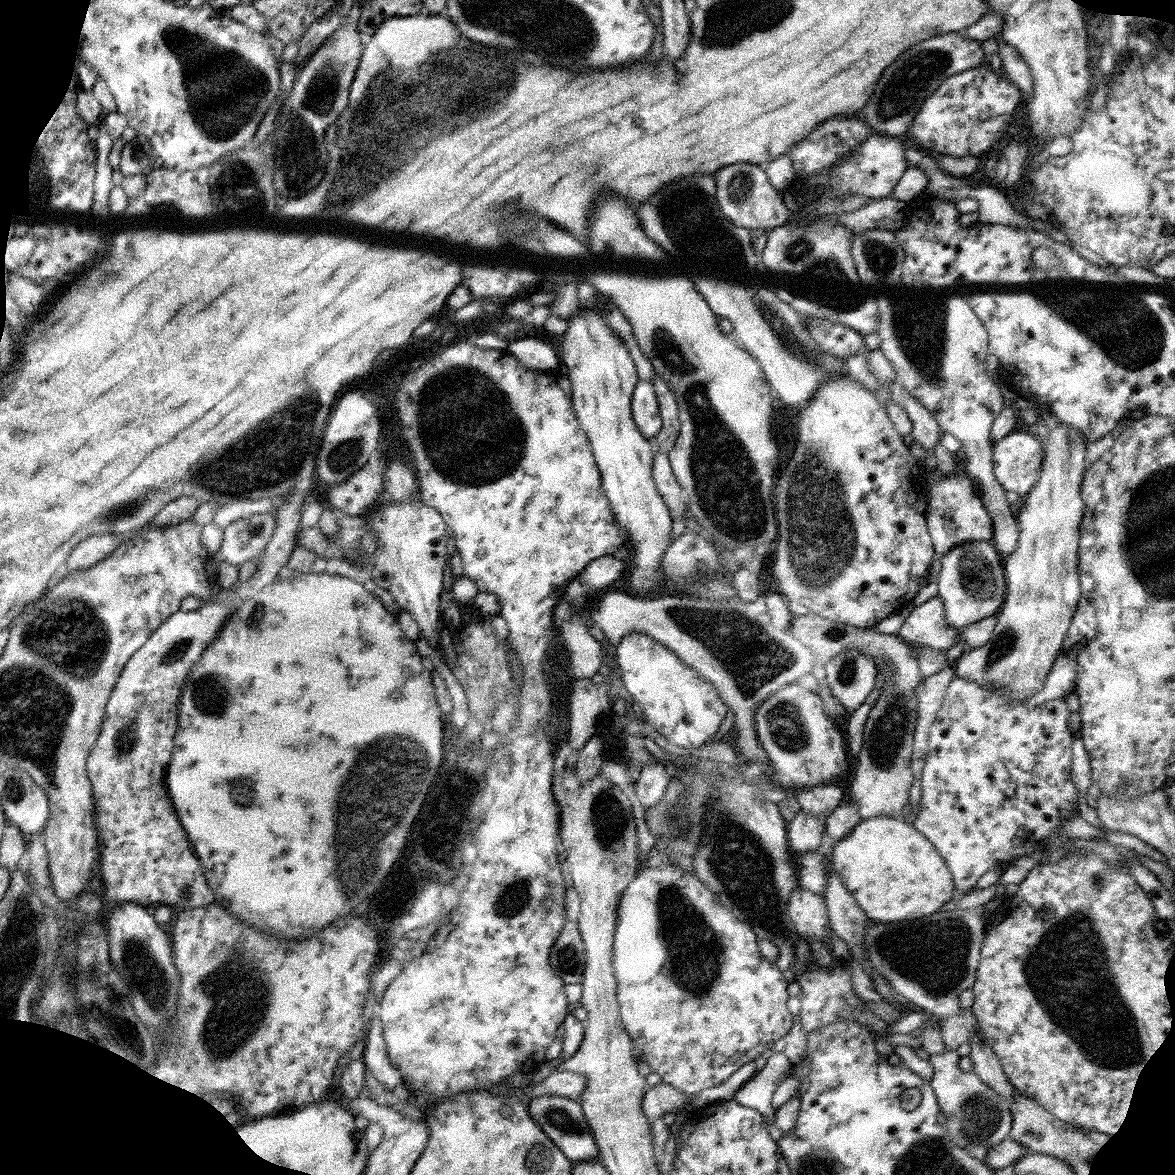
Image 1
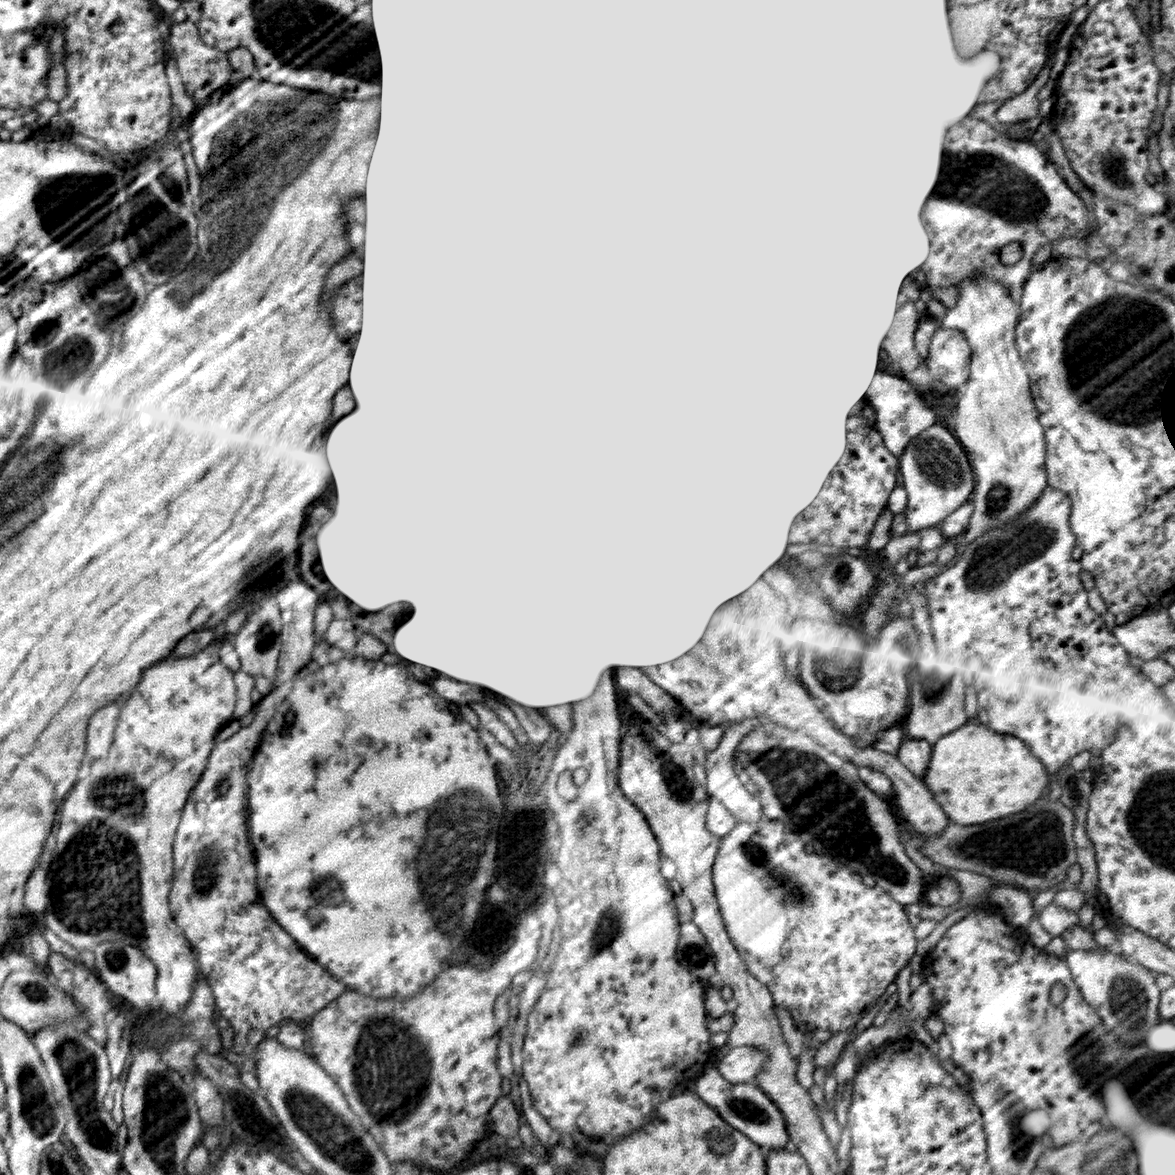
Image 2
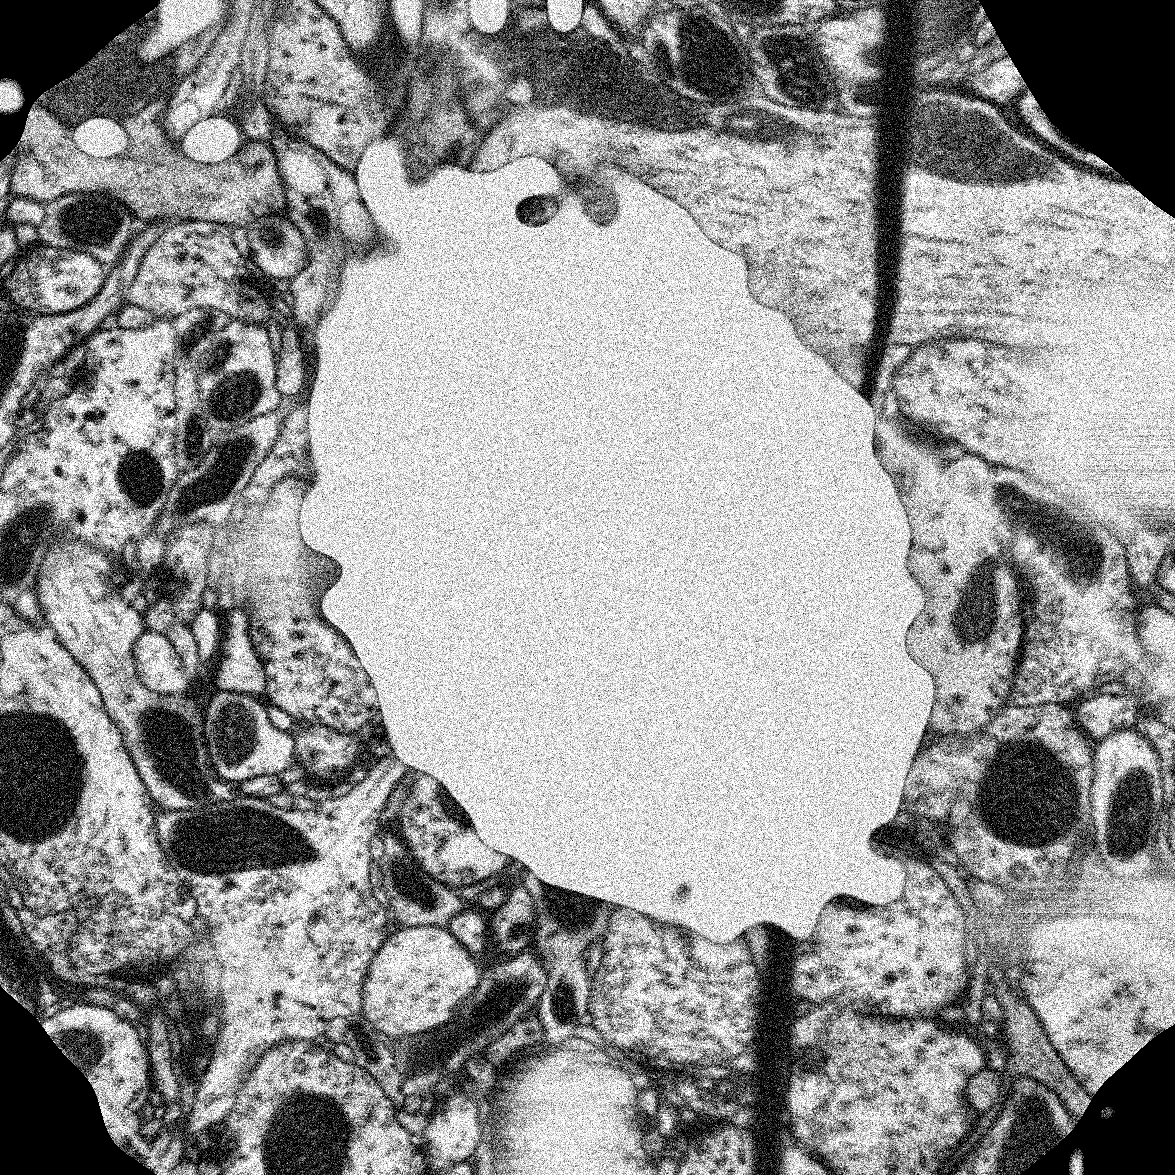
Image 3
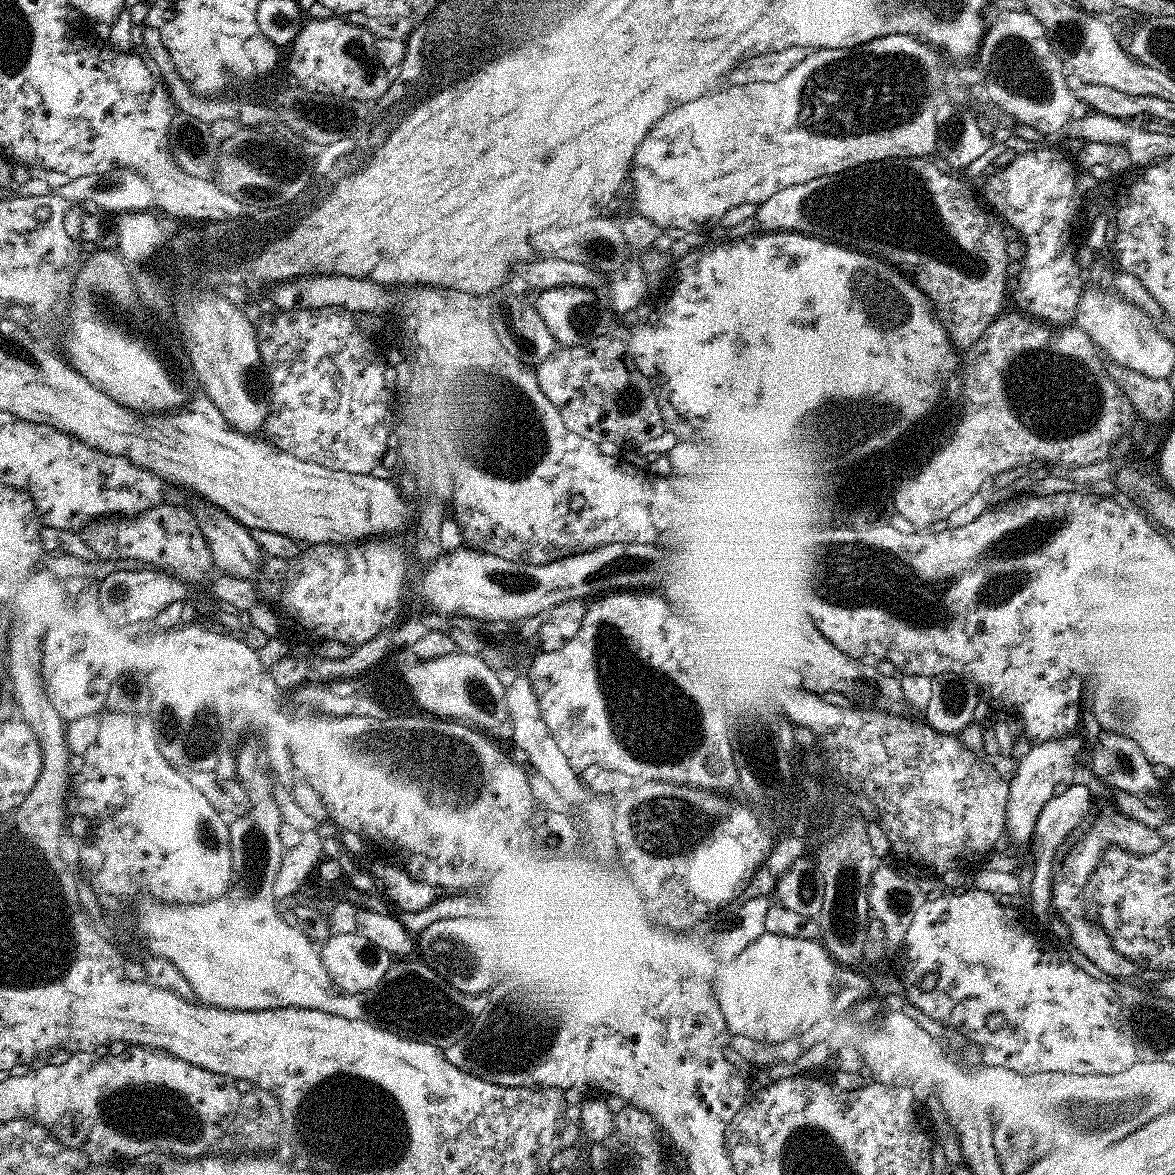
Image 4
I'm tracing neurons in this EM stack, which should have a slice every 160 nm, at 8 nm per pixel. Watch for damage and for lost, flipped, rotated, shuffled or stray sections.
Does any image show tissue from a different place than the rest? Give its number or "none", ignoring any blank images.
none

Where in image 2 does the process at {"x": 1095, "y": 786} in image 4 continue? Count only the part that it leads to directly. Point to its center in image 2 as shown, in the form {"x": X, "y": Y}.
{"x": 740, "y": 1066}

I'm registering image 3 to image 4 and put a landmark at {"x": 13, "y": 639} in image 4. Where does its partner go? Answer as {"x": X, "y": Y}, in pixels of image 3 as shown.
{"x": 167, "y": 197}

